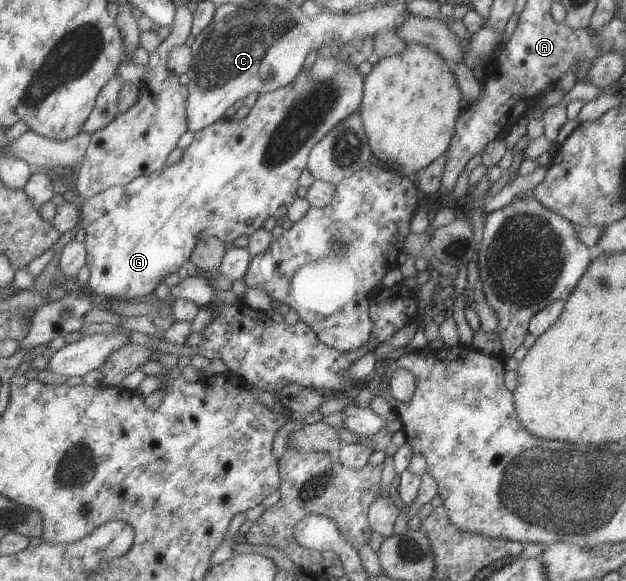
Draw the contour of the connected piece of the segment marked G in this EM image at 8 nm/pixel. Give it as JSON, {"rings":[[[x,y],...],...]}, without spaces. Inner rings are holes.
{"rings":[[[337,55],[317,57],[315,63],[309,69],[302,69],[302,72],[289,85],[259,95],[250,112],[244,118],[240,120],[224,118],[195,133],[192,142],[183,151],[182,159],[177,163],[172,165],[165,164],[157,172],[138,177],[130,184],[113,186],[101,192],[98,196],[85,199],[81,205],[81,223],[86,230],[84,244],[88,249],[87,263],[91,273],[86,286],[87,290],[97,296],[101,304],[113,299],[125,300],[142,295],[151,295],[165,281],[167,275],[170,273],[178,273],[181,267],[187,263],[187,260],[191,259],[194,249],[202,238],[215,236],[225,243],[232,243],[237,237],[243,237],[245,235],[249,238],[253,236],[258,229],[261,229],[265,225],[265,221],[269,217],[274,217],[279,222],[282,217],[287,215],[289,207],[297,199],[299,177],[301,177],[301,173],[305,169],[308,169],[308,161],[310,160],[311,152],[314,151],[315,145],[335,129],[336,126],[343,123],[348,117],[353,116],[355,112],[363,111],[365,81],[366,76],[359,73],[356,65],[348,64],[346,61],[340,60]]]}

